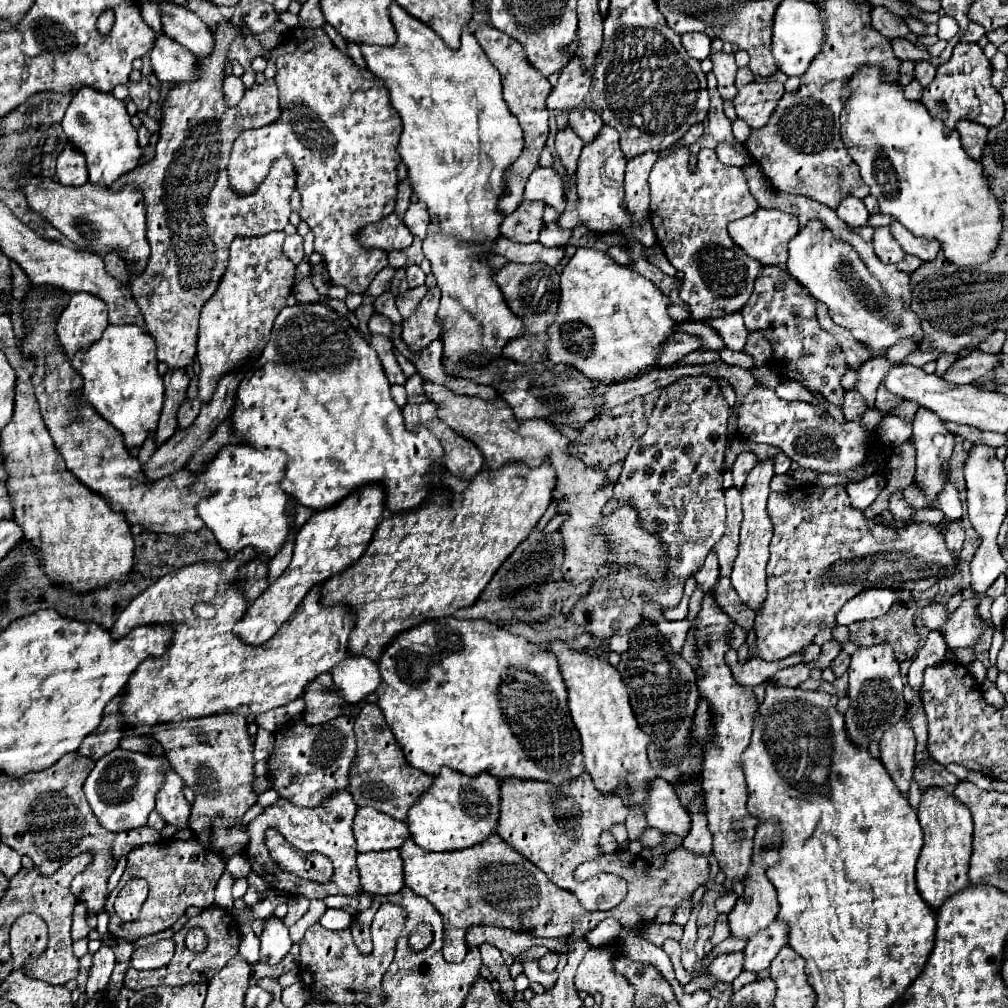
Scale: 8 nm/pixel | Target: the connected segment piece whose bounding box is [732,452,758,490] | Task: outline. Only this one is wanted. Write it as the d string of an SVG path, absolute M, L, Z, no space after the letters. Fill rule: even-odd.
M742 452L736 462L734 462L734 468L732 468L732 474L734 474L734 486L740 490L744 486L744 480L748 476L748 472L758 464L758 458L754 452Z

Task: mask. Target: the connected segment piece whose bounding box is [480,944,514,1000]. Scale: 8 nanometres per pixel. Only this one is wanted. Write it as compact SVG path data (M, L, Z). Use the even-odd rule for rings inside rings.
M482 944L482 946L480 946L480 952L482 952L482 964L484 964L484 966L492 972L492 976L500 982L500 986L502 986L500 992L504 992L504 994L508 996L508 1000L512 1000L512 998L514 998L514 980L512 980L510 974L508 974L508 966L506 966L506 962L502 960L500 950L498 950L496 946L492 946L492 944Z

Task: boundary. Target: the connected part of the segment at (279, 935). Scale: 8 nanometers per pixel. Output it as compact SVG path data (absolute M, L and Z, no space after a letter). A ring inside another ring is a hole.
M268 916L264 918L264 930L260 934L260 962L276 966L292 948L288 928L282 918Z

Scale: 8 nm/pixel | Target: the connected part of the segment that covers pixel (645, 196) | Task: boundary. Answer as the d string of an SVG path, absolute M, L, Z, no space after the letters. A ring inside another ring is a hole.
M646 152L632 158L626 166L624 178L624 192L626 192L626 206L632 216L632 228L640 228L648 220L648 206L650 206L650 186L648 174L658 160L656 152Z

